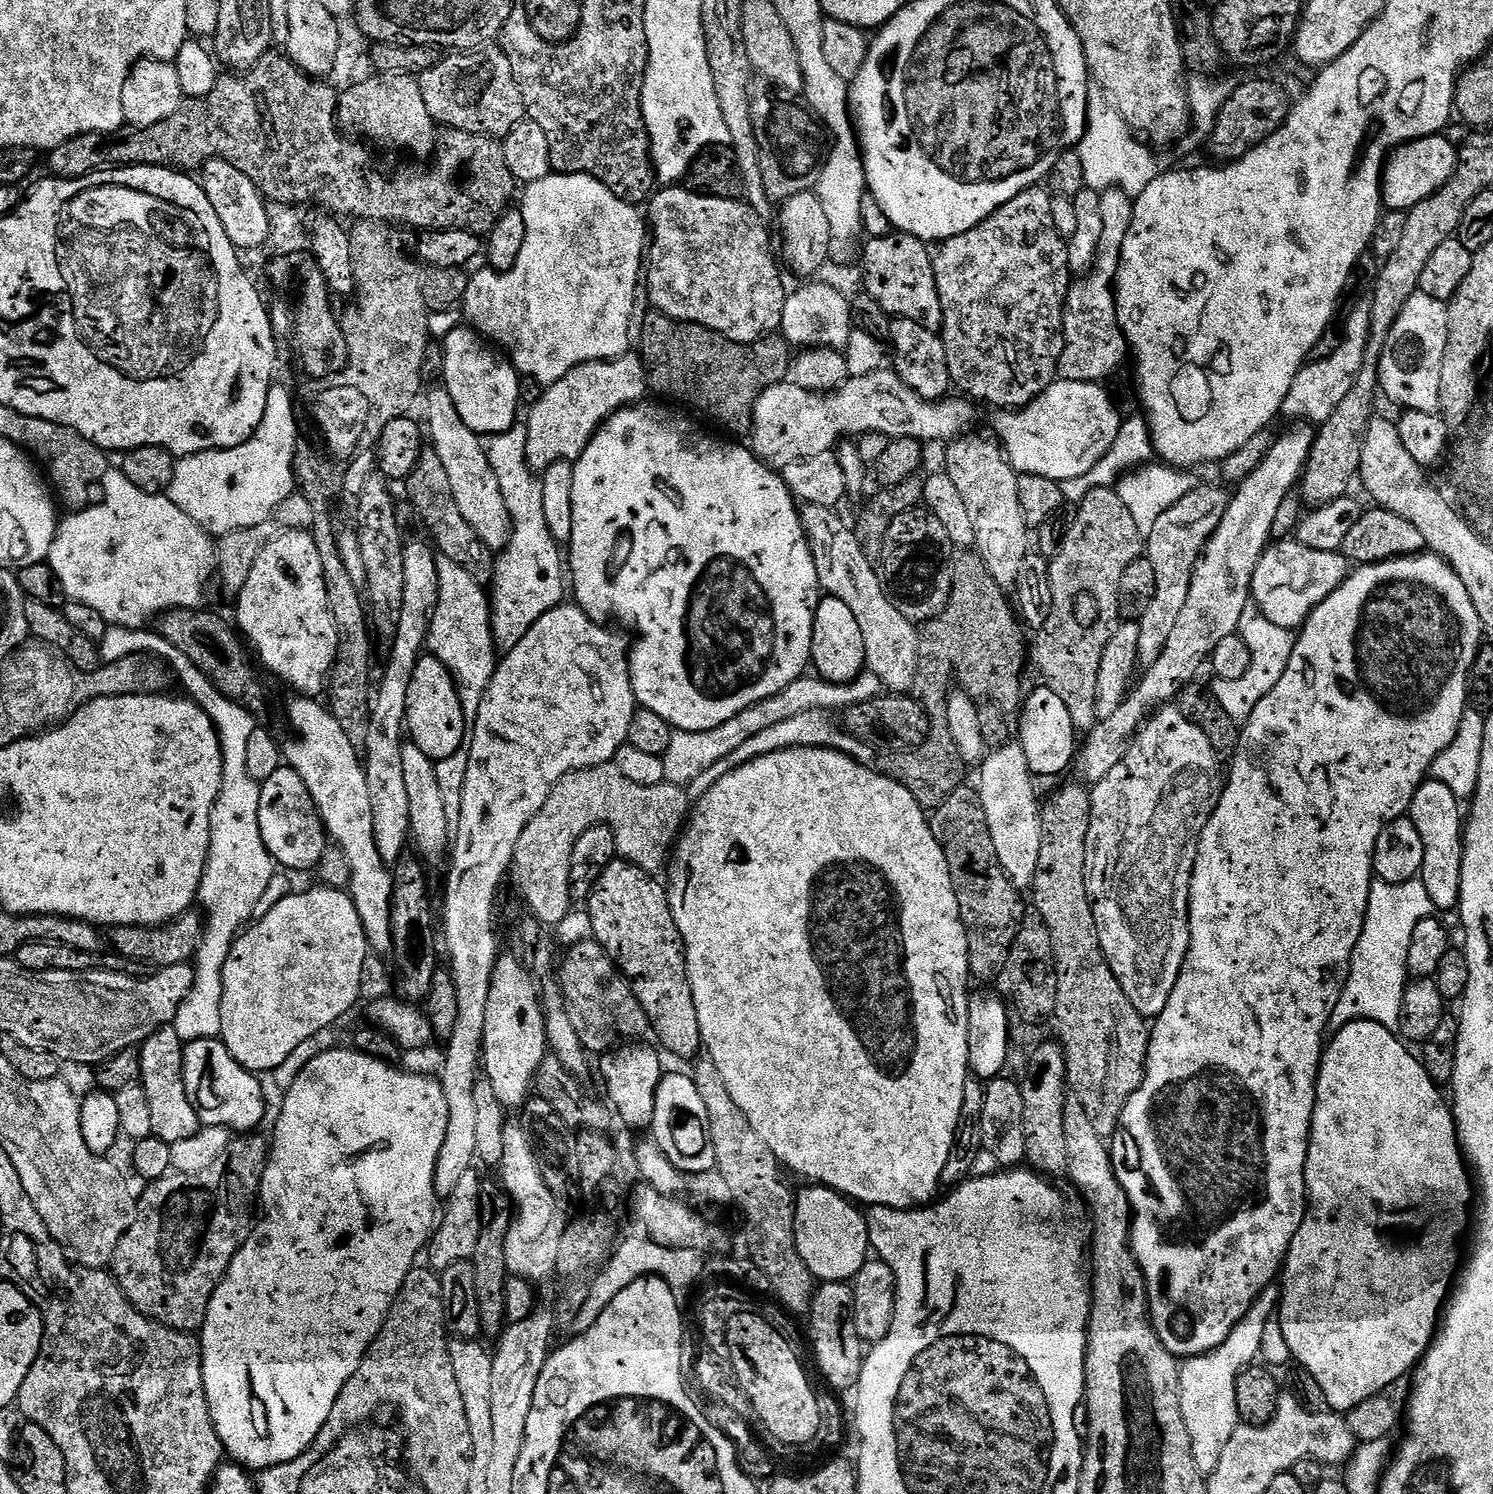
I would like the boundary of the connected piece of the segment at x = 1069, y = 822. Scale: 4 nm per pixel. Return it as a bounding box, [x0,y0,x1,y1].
[1030,784,1150,1138]

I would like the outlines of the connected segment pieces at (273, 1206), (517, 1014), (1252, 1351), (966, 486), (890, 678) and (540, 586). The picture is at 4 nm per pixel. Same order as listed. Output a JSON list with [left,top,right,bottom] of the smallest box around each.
[[198,1046,450,1470],[482,955,549,1110],[1180,1295,1274,1474],[944,434,1028,590],[799,503,920,693],[486,426,566,650]]

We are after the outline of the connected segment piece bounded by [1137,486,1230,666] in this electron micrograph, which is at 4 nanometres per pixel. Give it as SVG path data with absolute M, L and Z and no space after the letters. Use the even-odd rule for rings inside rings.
M1212 486L1196 488L1180 500L1175 499L1148 530L1145 557L1154 569L1156 590L1145 603L1146 610L1138 623L1137 655L1143 665L1149 666L1158 660L1162 647L1178 622L1178 615L1186 604L1194 566L1219 526L1229 499L1228 494Z

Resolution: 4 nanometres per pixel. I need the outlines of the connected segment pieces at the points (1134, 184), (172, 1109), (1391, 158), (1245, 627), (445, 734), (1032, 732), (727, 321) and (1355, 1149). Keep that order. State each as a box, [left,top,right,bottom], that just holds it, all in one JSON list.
[[1079,94,1161,197],[140,1025,202,1145],[1382,134,1458,213],[1210,606,1294,726],[406,655,466,762],[1018,686,1078,777],[646,186,788,344],[1278,1020,1474,1414]]

